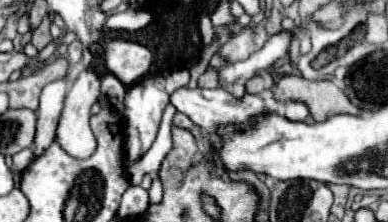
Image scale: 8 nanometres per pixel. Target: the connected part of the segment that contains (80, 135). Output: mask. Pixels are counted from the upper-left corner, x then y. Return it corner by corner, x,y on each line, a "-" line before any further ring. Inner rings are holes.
93,66
89,68
83,68
77,76
77,80
73,82
73,86
69,88
67,96
65,96
65,108
63,108
63,114
61,114
61,120
59,120
59,128
57,128
57,142
61,144
61,148
75,156
75,158
89,158
95,148
97,148
97,138
95,134
91,132
91,126
89,126
89,118
91,118
91,106
99,100
101,96
101,78
99,74
93,70

